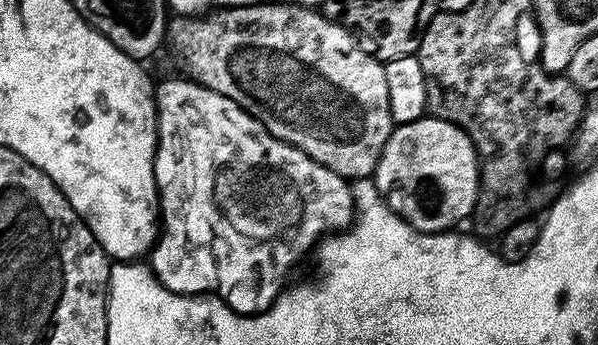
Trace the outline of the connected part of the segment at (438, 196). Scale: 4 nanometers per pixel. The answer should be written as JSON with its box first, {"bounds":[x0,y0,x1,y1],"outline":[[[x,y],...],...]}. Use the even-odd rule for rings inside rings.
{"bounds":[372,117,478,231],"outline":[[[423,117],[395,126],[372,178],[386,204],[404,221],[421,231],[449,231],[457,228],[461,219],[469,220],[473,216],[478,200],[478,154],[459,127],[443,119]]]}

